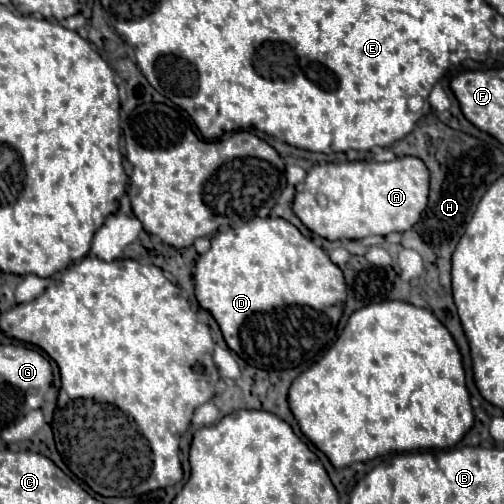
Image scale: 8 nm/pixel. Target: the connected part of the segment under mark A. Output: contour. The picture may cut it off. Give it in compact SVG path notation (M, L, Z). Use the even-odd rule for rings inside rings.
M341 153L322 155L324 159L314 164L306 174L304 184L300 184L296 190L292 210L310 232L326 240L342 240L342 238L362 240L366 236L386 236L390 232L406 232L418 222L420 212L426 208L428 202L428 168L420 158L396 157L392 162L349 161L346 158L344 161L339 161L339 154ZM316 192L328 196L328 208L320 208L314 202Z

